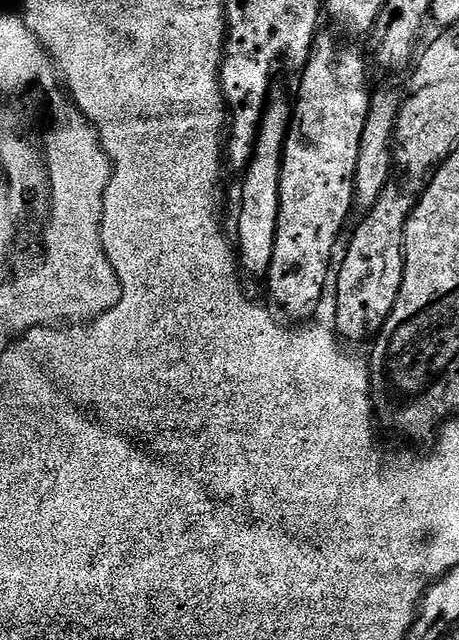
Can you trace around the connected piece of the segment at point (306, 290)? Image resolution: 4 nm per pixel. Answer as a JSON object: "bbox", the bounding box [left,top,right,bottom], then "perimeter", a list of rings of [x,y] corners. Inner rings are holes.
{"bbox":[266,37,372,318],"perimeter":[[[321,37],[302,74],[304,80],[300,86],[300,99],[294,102],[294,117],[284,145],[284,163],[280,165],[278,232],[272,265],[266,271],[268,290],[273,300],[292,318],[310,317],[324,298],[336,241],[348,222],[348,213],[354,210],[358,152],[368,110],[372,106],[364,58],[356,50],[339,50],[330,39]]]}

